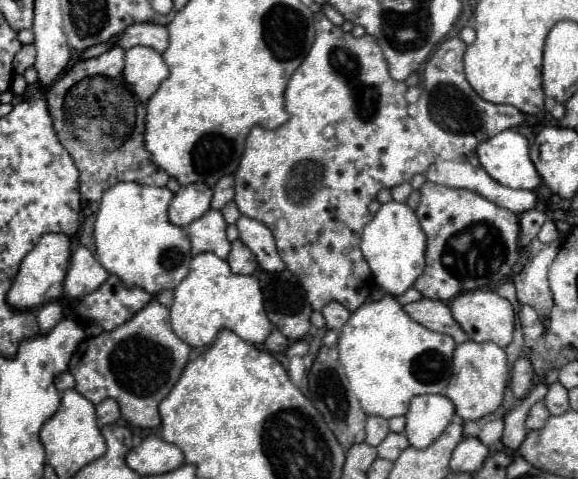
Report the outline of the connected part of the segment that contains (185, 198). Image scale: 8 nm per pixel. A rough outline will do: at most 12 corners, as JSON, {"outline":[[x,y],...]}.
{"outline":[[181,187],[169,205],[169,221],[187,227],[209,211],[211,189]]}

